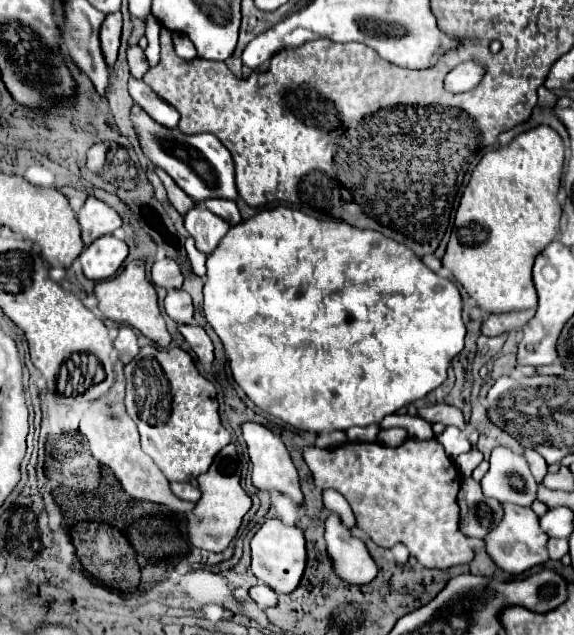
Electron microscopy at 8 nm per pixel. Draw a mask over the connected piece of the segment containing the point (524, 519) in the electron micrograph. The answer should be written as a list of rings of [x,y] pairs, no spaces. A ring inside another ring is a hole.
[[[505,503],[503,509],[505,509],[505,515],[503,515],[499,527],[495,531],[491,531],[485,539],[487,553],[491,555],[495,565],[499,569],[503,569],[505,573],[519,575],[519,573],[523,573],[523,571],[527,571],[535,565],[545,563],[549,559],[547,557],[547,547],[545,547],[549,537],[541,531],[539,517],[533,513],[533,509],[519,507],[519,505],[513,505],[513,503]]]

